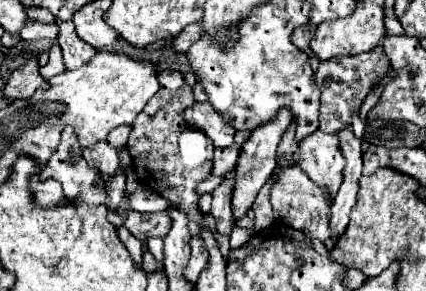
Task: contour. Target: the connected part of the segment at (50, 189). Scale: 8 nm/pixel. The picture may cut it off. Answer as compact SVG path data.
M33 177L31 181L31 191L33 191L33 197L35 197L35 205L39 207L59 207L59 205L65 205L65 197L61 193L61 183L59 181L39 181L37 177Z

